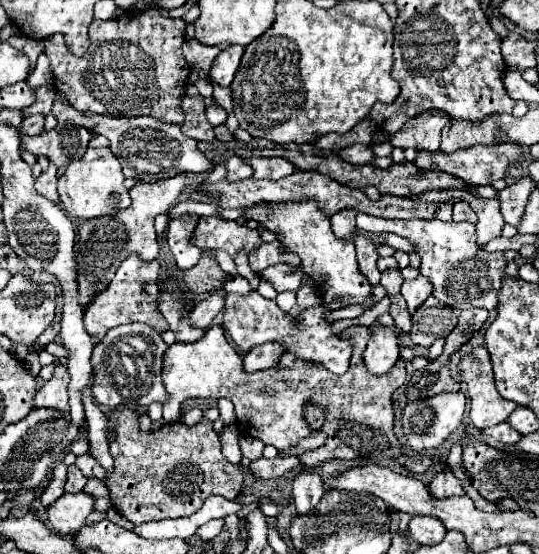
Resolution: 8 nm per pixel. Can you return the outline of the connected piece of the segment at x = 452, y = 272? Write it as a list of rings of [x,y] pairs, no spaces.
[[[357,213],[357,229],[369,233],[395,233],[399,237],[409,239],[417,245],[417,253],[421,257],[419,271],[431,279],[433,297],[449,305],[453,309],[469,309],[469,307],[497,307],[497,293],[501,287],[501,279],[505,277],[505,257],[503,253],[487,253],[475,243],[475,225],[473,223],[443,223],[439,219],[431,221],[399,221],[399,219],[381,219],[371,217],[367,213]]]

